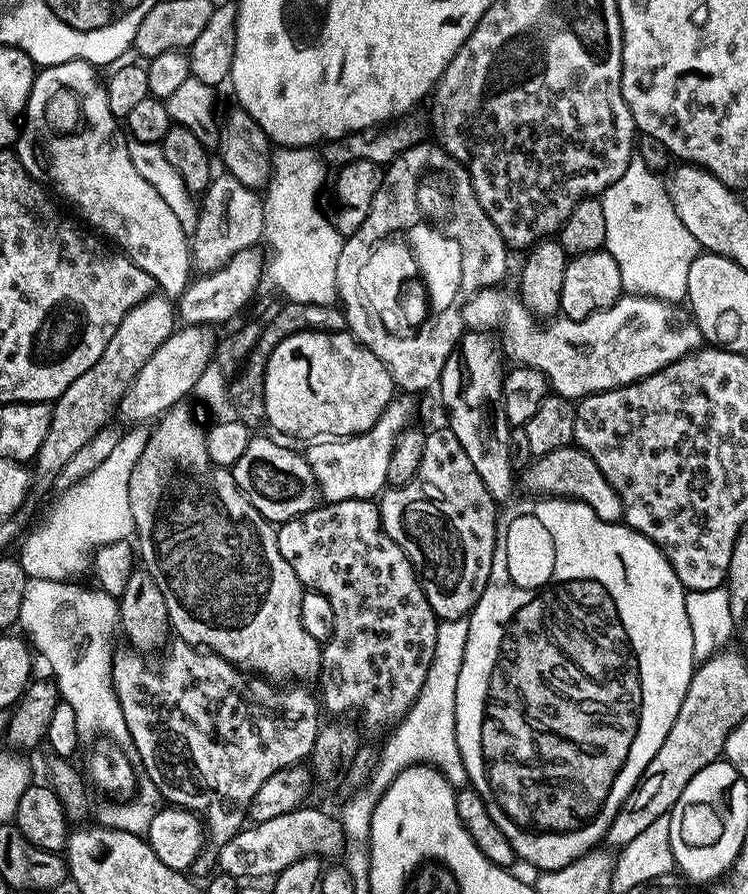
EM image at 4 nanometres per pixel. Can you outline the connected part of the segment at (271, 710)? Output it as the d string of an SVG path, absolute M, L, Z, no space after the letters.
M181 639L175 643L160 676L144 665L143 655L117 655L112 662L112 685L122 706L122 718L126 718L132 748L140 755L143 775L151 778L169 805L187 808L203 818L207 839L209 836L213 845L221 846L245 827L254 794L270 774L311 757L316 729L322 723L321 717L316 717L318 700L300 686L293 687L293 692L279 692L279 687L260 678L249 678L220 656Z

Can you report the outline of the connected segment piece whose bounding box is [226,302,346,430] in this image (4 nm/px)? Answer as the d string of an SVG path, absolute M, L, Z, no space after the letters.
M281 303L281 308L266 320L262 334L258 334L258 342L254 342L254 350L246 358L240 371L231 377L226 388L226 404L232 407L231 415L249 430L260 430L265 427L268 415L266 414L266 366L270 354L286 338L299 332L342 332L346 328L346 316L339 312L339 307L330 304L293 304Z

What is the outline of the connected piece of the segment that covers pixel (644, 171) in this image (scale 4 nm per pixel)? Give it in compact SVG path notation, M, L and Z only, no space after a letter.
M639 154L633 155L632 160L626 166L626 170L622 170L622 178L618 178L618 182L611 184L606 191L599 197L602 202L602 210L606 214L606 242L604 248L614 258L614 262L618 262L618 274L622 274L622 289L625 293L633 296L653 296L655 300L667 300L669 302L680 302L688 295L688 279L690 278L690 266L694 262L694 258L701 255L702 249L700 243L694 238L694 234L690 234L690 230L682 224L682 218L678 216L678 210L674 208L674 202L668 193L667 183L662 179L661 173L644 161Z

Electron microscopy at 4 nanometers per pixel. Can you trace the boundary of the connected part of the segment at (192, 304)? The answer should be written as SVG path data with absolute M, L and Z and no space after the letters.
M253 247L242 250L234 254L225 265L216 272L200 274L189 283L188 289L178 298L178 316L185 325L207 324L220 326L223 320L228 320L231 316L236 316L252 300L252 295L256 292L256 287L260 284L260 279L266 276L266 256L259 252L259 247Z

